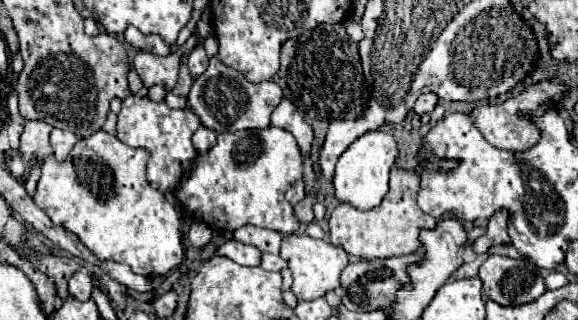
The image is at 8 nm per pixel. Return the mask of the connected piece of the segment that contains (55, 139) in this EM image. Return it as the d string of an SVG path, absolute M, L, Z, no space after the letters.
M54 129L50 133L50 145L54 149L54 157L56 161L64 161L66 155L72 151L72 147L76 145L78 137L72 131L62 131L62 129Z

